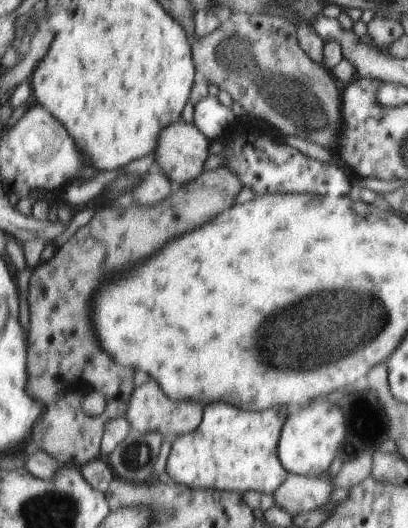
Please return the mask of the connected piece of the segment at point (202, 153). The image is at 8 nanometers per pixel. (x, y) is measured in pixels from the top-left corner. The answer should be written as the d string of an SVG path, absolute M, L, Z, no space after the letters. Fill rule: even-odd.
M181 119L173 125L168 125L160 135L160 142L153 150L156 166L164 175L169 177L175 186L185 185L195 180L205 170L205 160L210 156L210 140L191 123Z

